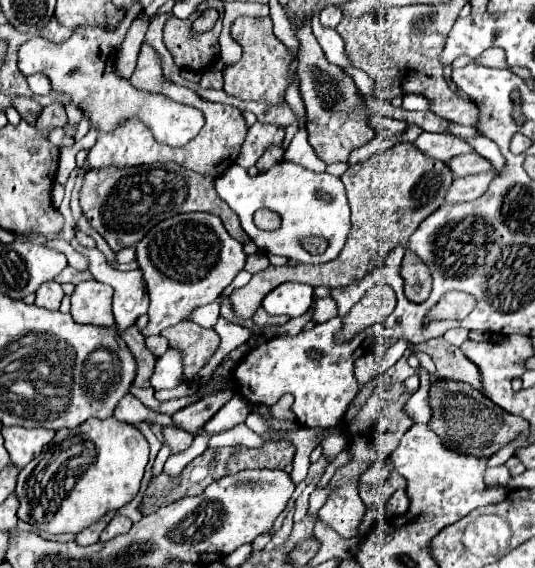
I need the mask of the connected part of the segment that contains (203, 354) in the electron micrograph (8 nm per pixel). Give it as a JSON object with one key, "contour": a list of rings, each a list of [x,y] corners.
{"contour":[[[180,322],[162,332],[168,338],[170,348],[178,348],[182,352],[183,378],[191,381],[193,375],[214,355],[220,336],[214,330],[202,328],[194,322]]]}

